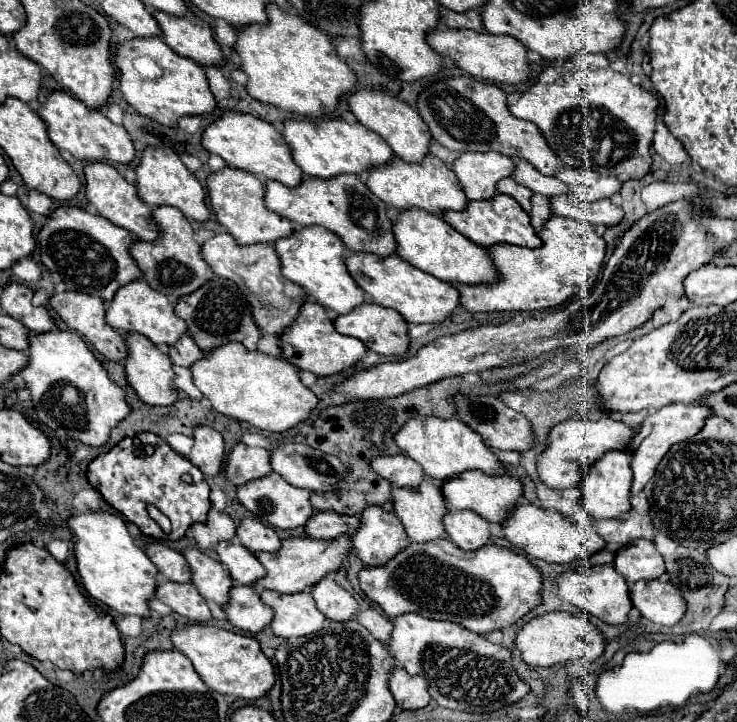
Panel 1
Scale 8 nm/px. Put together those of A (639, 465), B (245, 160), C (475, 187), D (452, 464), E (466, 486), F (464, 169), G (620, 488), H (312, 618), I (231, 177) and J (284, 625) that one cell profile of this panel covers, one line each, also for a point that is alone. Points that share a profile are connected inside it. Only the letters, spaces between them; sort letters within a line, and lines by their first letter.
A
B
C F
D
E
G
H J
I

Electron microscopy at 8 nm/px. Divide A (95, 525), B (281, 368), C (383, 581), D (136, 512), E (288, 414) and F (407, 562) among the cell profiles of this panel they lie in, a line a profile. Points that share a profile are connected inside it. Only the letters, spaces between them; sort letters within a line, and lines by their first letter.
A
B E
C F
D

